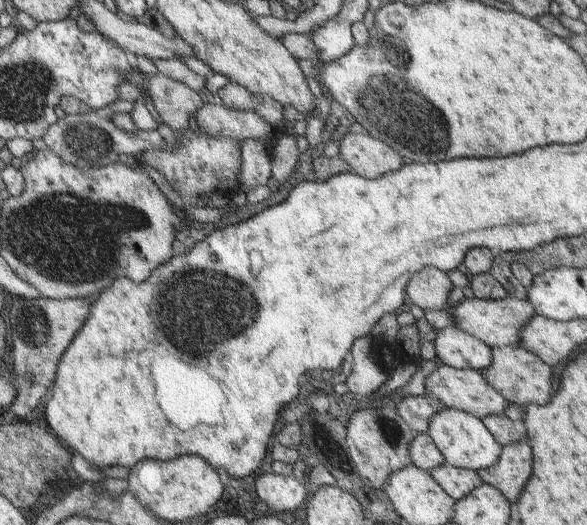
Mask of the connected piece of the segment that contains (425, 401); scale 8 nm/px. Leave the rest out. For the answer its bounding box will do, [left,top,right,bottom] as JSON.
[395,392,445,432]

